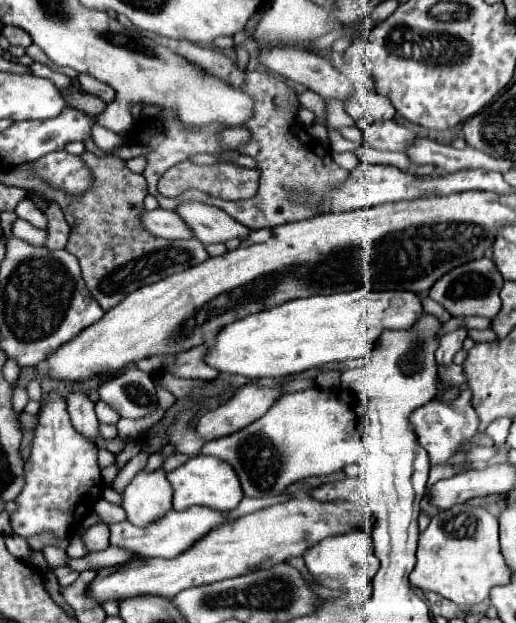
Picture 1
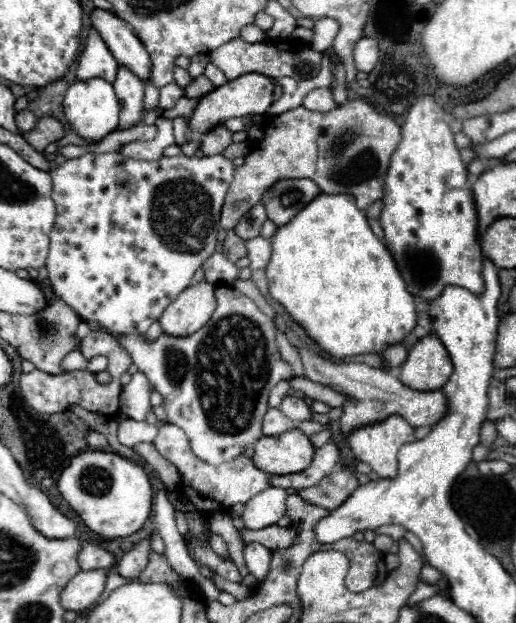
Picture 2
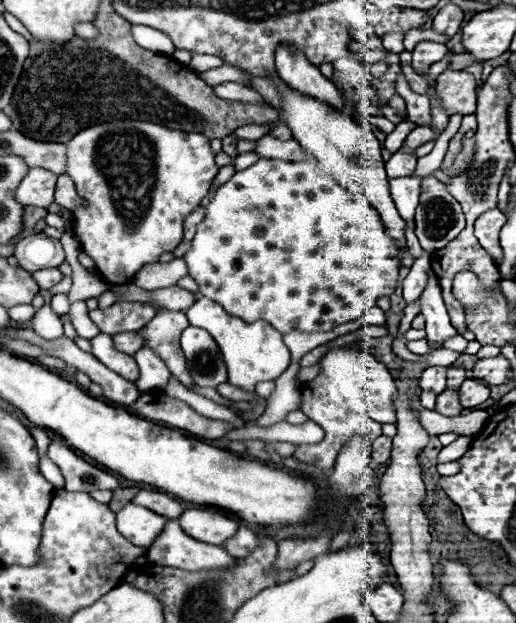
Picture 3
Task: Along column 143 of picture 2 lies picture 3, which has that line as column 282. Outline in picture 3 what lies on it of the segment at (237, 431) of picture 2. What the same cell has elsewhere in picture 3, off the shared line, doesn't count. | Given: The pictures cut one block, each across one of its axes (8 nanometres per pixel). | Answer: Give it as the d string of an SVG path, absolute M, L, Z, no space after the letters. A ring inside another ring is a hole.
M208 298L196 300L196 306L192 306L192 310L186 310L186 314L192 326L208 330L218 342L224 362L228 366L228 384L252 392L258 382L276 380L290 366L290 352L282 340L282 334L268 326L268 322L244 322L242 318L228 314L220 304Z

